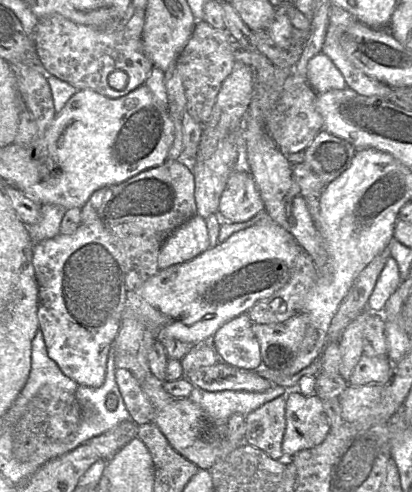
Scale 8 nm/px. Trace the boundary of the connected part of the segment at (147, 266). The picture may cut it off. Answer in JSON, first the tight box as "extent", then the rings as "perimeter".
{"extent":[81,160,195,292],"perimeter":[[[167,160],[122,183],[96,190],[81,209],[81,224],[103,224],[122,247],[125,285],[129,292],[138,289],[160,270],[158,255],[162,244],[176,228],[195,215],[191,170],[177,160]]]}

